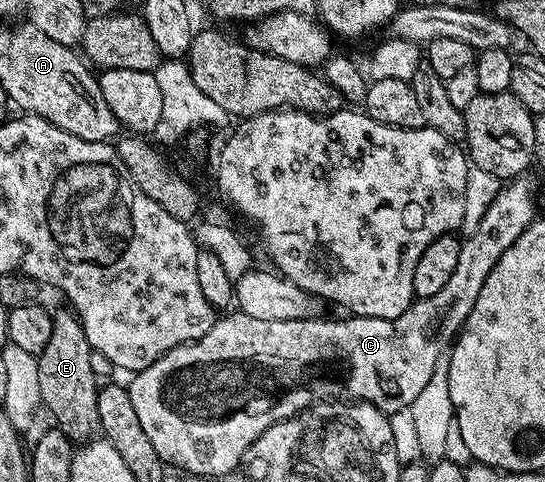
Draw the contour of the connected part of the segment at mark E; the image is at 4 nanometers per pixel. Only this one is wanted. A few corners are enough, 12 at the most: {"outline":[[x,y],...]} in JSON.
{"outline":[[74,311],[38,354],[41,398],[73,442],[99,432],[95,364]]}

